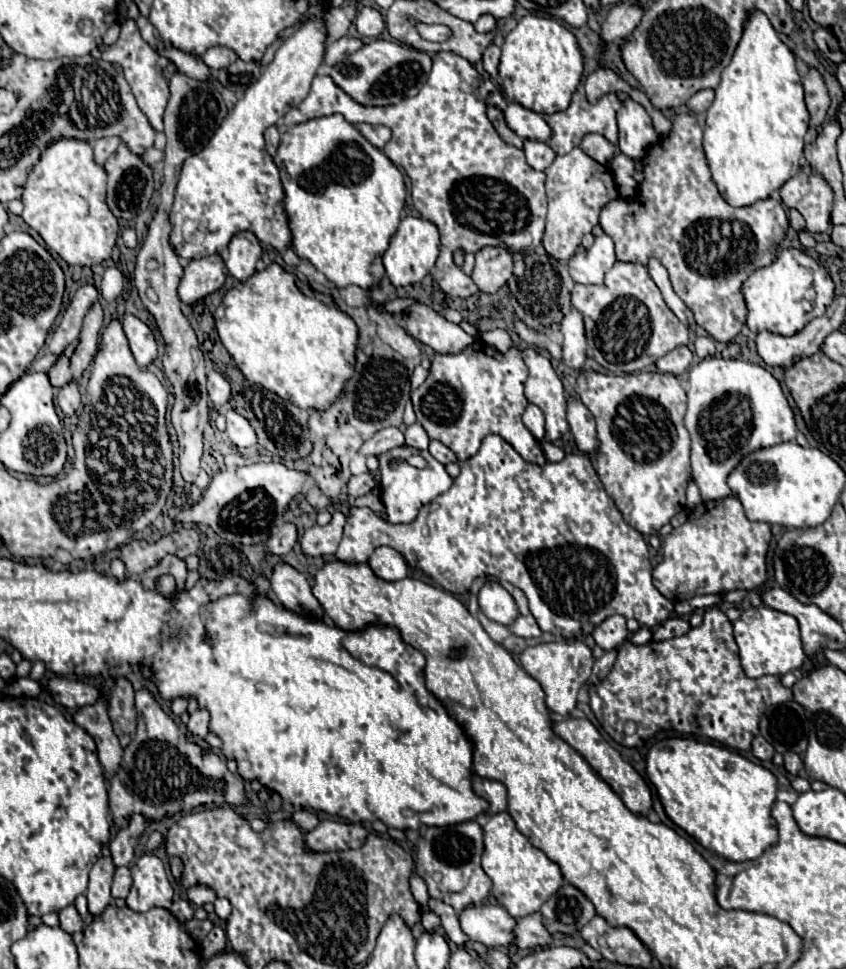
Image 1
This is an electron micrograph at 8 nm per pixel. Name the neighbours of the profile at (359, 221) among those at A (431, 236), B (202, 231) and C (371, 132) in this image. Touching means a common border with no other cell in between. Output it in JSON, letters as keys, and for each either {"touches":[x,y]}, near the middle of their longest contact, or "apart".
{"A":{"touches":[387,249]},"B":{"touches":[282,198]},"C":{"touches":[367,139]}}

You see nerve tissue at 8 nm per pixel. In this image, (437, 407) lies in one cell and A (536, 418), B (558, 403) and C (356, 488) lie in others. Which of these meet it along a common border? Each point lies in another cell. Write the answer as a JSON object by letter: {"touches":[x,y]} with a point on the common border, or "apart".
{"A":{"touches":[526,427]},"B":{"touches":[526,379]},"C":"apart"}

